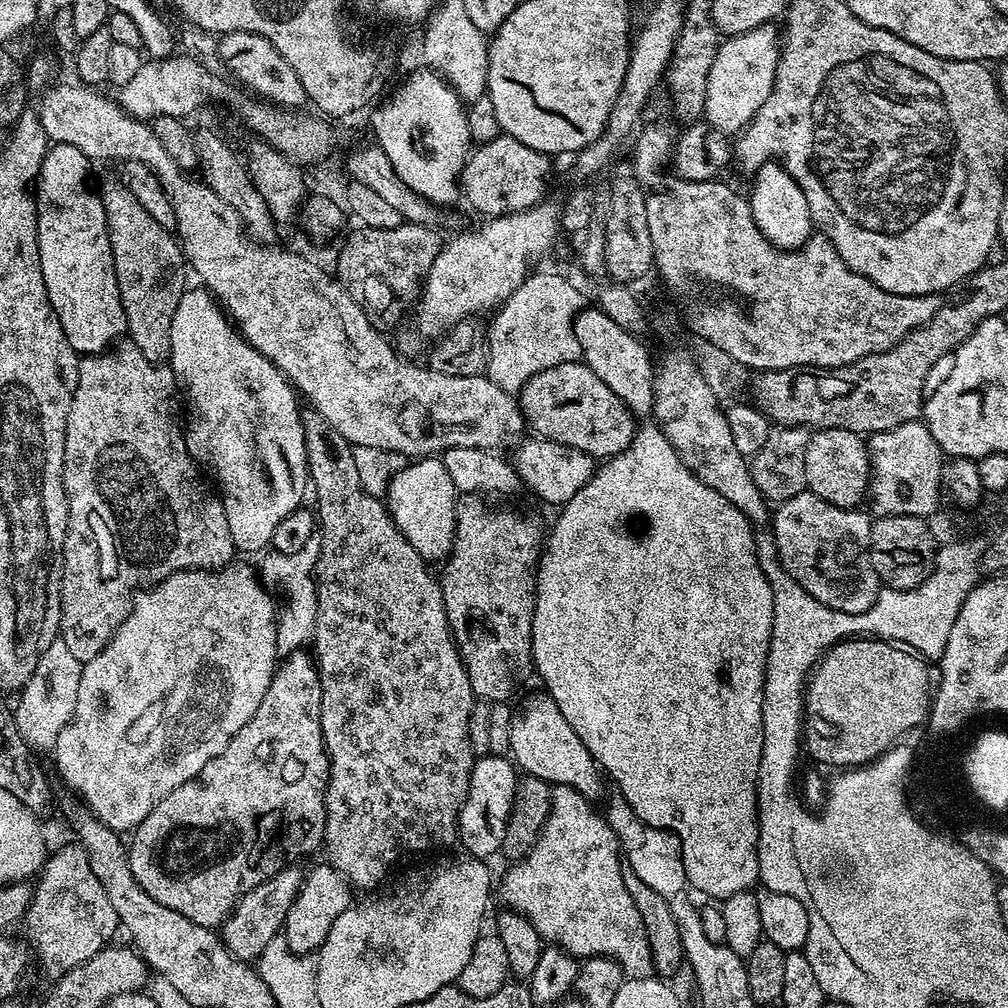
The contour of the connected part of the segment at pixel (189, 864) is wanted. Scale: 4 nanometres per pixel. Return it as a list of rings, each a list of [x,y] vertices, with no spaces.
[[[299,650],[279,661],[270,686],[266,690],[266,698],[262,698],[262,706],[258,706],[254,718],[250,718],[250,722],[246,722],[246,726],[242,726],[242,730],[238,730],[238,734],[234,734],[234,738],[230,738],[230,742],[226,746],[226,750],[222,750],[222,754],[210,758],[210,762],[206,762],[206,766],[202,766],[198,776],[187,780],[182,786],[170,790],[170,794],[166,794],[166,798],[158,801],[150,810],[150,814],[146,814],[143,822],[131,833],[132,844],[130,840],[127,845],[128,869],[134,874],[138,886],[142,886],[142,890],[146,890],[146,894],[150,894],[150,898],[154,898],[154,902],[158,902],[170,910],[178,910],[178,914],[190,918],[190,922],[198,922],[198,926],[203,928],[219,929],[228,919],[232,907],[236,905],[240,897],[245,896],[250,890],[254,890],[254,886],[258,886],[274,874],[278,874],[283,868],[295,865],[299,861],[296,860],[299,856],[304,856],[307,852],[314,851],[315,848],[317,851],[324,839],[324,823],[326,822],[324,791],[328,788],[328,753],[324,750],[322,722],[320,721],[322,686],[320,685],[320,672],[316,669],[313,657],[309,653],[307,656],[306,653],[307,651]]]

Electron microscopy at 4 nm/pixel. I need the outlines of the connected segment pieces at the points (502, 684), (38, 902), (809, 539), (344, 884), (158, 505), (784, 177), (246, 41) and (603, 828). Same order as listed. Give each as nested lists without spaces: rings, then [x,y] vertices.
[[[464,494],[456,502],[456,533],[452,543],[452,552],[447,560],[443,561],[444,573],[439,573],[438,583],[440,591],[444,593],[444,609],[448,615],[448,625],[452,628],[452,634],[456,638],[456,647],[460,650],[460,657],[464,660],[464,669],[470,678],[470,686],[473,693],[484,702],[508,702],[513,698],[516,687],[527,678],[528,672],[533,671],[532,662],[532,619],[534,618],[534,606],[536,605],[536,570],[540,562],[542,545],[546,540],[545,529],[540,529],[536,520],[528,516],[520,516],[515,520],[508,512],[491,512],[484,505],[485,497],[480,494]]]
[[[79,842],[71,843],[45,859],[22,921],[28,935],[27,943],[36,947],[36,956],[50,982],[61,979],[68,971],[107,947],[120,926],[110,898],[106,898],[106,890],[102,890],[102,882],[98,882],[94,870],[90,870],[86,850]]]
[[[810,491],[779,501],[770,520],[776,536],[776,554],[780,564],[818,602],[846,614],[862,614],[874,606],[882,585],[868,553],[872,520],[867,511],[839,508]]]
[[[321,862],[317,868],[311,869],[309,867],[304,877],[304,881],[302,882],[302,886],[298,890],[298,894],[294,898],[294,902],[290,906],[290,910],[284,919],[282,935],[285,942],[288,944],[288,949],[292,952],[297,952],[299,956],[307,956],[315,953],[326,942],[326,934],[330,934],[330,926],[334,926],[338,914],[345,912],[345,910],[353,903],[354,892],[349,885],[348,879],[338,870],[334,870],[331,864]]]
[[[120,342],[108,349],[107,352],[98,352],[95,354],[88,354],[81,359],[80,369],[78,370],[78,382],[76,389],[72,395],[72,405],[70,406],[70,414],[66,422],[66,446],[64,447],[64,489],[66,490],[66,498],[68,499],[68,529],[66,530],[66,538],[64,539],[64,569],[62,570],[62,582],[60,583],[60,635],[59,639],[66,642],[66,647],[74,653],[74,658],[78,658],[81,662],[93,660],[93,658],[101,652],[108,644],[108,639],[115,634],[116,628],[122,626],[122,622],[130,614],[134,603],[134,597],[138,590],[147,590],[153,584],[158,584],[160,581],[167,578],[170,574],[175,572],[182,572],[190,568],[202,568],[205,570],[215,570],[224,568],[226,565],[233,563],[234,549],[232,546],[232,539],[230,538],[230,522],[226,522],[226,514],[224,513],[223,499],[215,491],[204,485],[204,480],[200,477],[201,469],[198,467],[197,461],[193,460],[192,453],[188,451],[188,444],[184,440],[184,432],[182,431],[182,424],[176,421],[176,392],[178,396],[178,385],[176,383],[176,376],[172,373],[171,367],[167,363],[155,364],[150,362],[150,358],[146,358],[146,354],[142,354],[142,350],[138,350],[138,346],[134,346],[130,342]]]
[[[779,162],[763,164],[756,169],[751,180],[752,196],[749,195],[747,201],[752,207],[752,217],[760,233],[783,252],[794,252],[801,248],[814,234],[810,206],[806,202],[806,194],[802,194],[802,186],[794,182],[794,178]]]
[[[225,32],[218,40],[218,58],[225,64],[249,93],[263,98],[269,104],[277,105],[284,110],[296,110],[308,104],[308,95],[302,86],[294,66],[274,50],[272,43],[253,32]]]
[[[553,787],[552,805],[544,829],[536,837],[536,844],[521,860],[509,863],[504,877],[499,877],[500,900],[505,909],[526,917],[540,935],[541,941],[564,948],[577,958],[609,956],[617,960],[625,977],[642,980],[653,975],[652,951],[642,926],[642,914],[634,906],[634,898],[622,882],[622,855],[618,838],[605,817],[595,812],[587,799],[573,788]]]

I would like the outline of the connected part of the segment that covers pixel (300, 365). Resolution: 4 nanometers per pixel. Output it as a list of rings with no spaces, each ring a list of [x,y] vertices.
[[[53,83],[41,95],[45,96],[40,100],[38,111],[42,130],[46,130],[49,141],[52,144],[78,146],[78,150],[82,150],[82,154],[86,154],[92,162],[137,160],[150,166],[172,199],[172,209],[176,214],[174,232],[182,241],[187,267],[191,271],[193,268],[200,279],[197,281],[223,305],[248,344],[287,376],[289,384],[303,399],[305,396],[312,400],[314,411],[322,414],[322,418],[326,418],[326,422],[330,422],[330,426],[334,426],[334,430],[338,430],[338,434],[342,434],[349,444],[377,447],[378,450],[397,452],[407,458],[428,458],[433,454],[443,454],[450,448],[496,450],[499,444],[512,439],[515,441],[521,435],[519,432],[526,428],[526,421],[517,397],[511,391],[496,385],[484,374],[452,377],[435,372],[429,366],[419,368],[411,364],[408,361],[411,359],[401,355],[390,340],[372,325],[373,317],[335,275],[327,276],[314,261],[296,252],[272,248],[276,246],[252,239],[244,231],[234,206],[222,202],[222,198],[218,198],[218,194],[214,194],[203,179],[179,168],[145,121],[136,120],[120,108],[111,95],[103,96],[100,93],[103,91],[95,87],[71,83]]]

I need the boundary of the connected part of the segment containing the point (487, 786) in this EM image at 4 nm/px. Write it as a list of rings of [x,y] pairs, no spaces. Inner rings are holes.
[[[481,756],[472,765],[468,779],[468,793],[460,807],[460,816],[456,820],[459,843],[464,843],[463,851],[470,856],[489,858],[497,855],[506,834],[510,810],[516,797],[518,768],[508,756]]]

